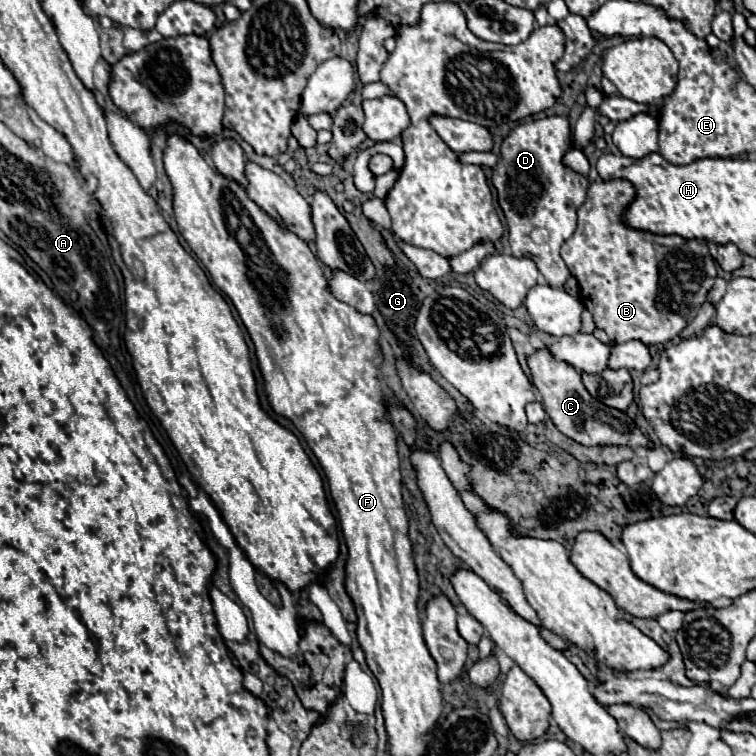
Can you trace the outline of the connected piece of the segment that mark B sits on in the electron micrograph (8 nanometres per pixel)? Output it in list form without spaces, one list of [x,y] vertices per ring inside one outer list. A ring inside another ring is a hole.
[[[594,181],[588,187],[588,197],[586,197],[584,205],[578,207],[578,227],[576,227],[574,235],[568,241],[564,241],[560,255],[562,255],[564,263],[568,265],[570,273],[578,279],[580,299],[582,299],[584,307],[592,313],[596,327],[602,329],[602,331],[606,331],[606,335],[610,337],[610,343],[626,343],[626,341],[636,339],[636,341],[642,341],[644,345],[650,347],[650,345],[666,343],[666,341],[678,337],[694,321],[694,317],[698,315],[698,309],[706,301],[708,289],[714,285],[714,279],[716,279],[716,263],[714,263],[714,259],[708,253],[706,241],[698,241],[698,239],[696,241],[686,241],[686,239],[682,239],[678,235],[654,235],[654,233],[648,233],[648,231],[636,231],[636,229],[626,227],[622,223],[622,209],[632,201],[632,197],[634,197],[634,189],[632,189],[632,185],[628,181]]]

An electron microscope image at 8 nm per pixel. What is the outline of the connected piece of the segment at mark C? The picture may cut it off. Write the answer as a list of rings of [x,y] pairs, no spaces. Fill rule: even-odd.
[[[546,349],[536,351],[528,359],[530,371],[532,371],[532,383],[542,395],[542,403],[554,425],[568,435],[570,439],[582,443],[582,445],[626,445],[626,447],[648,447],[648,435],[622,411],[606,407],[598,399],[594,399],[582,379],[580,373],[574,371],[570,365],[552,359],[552,355]]]

